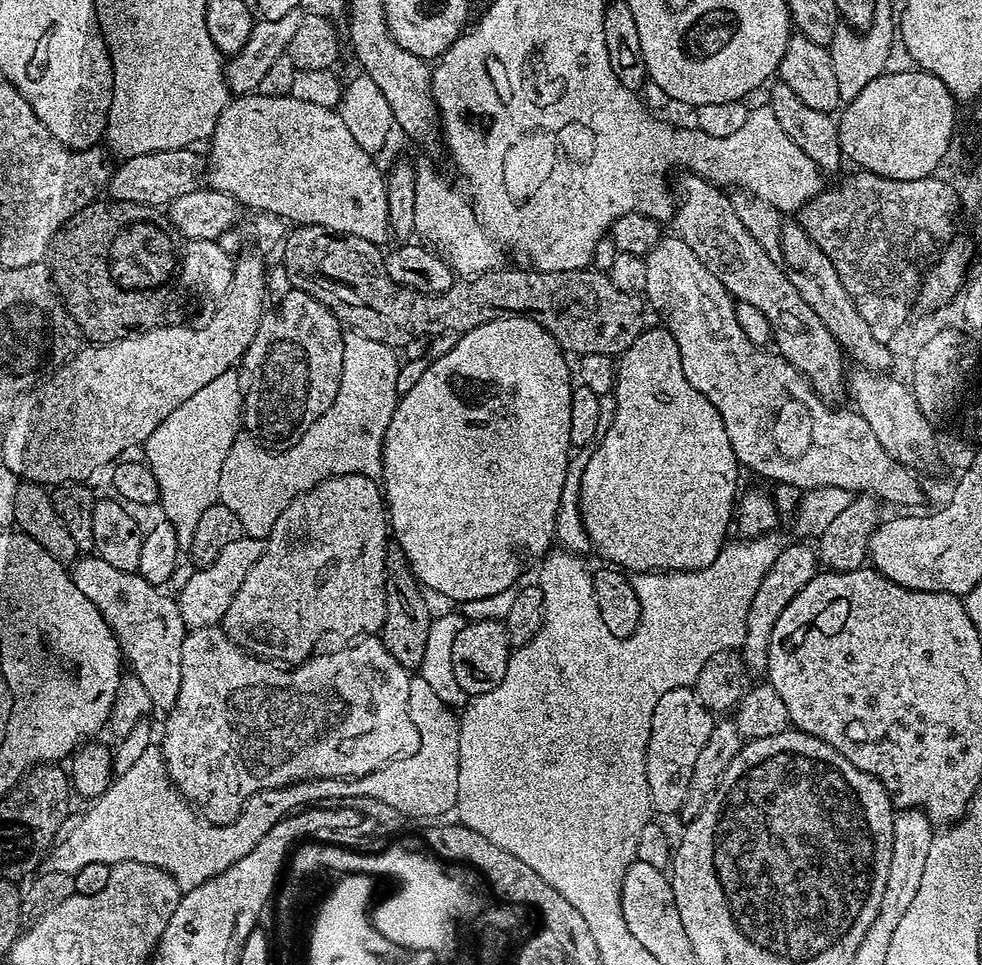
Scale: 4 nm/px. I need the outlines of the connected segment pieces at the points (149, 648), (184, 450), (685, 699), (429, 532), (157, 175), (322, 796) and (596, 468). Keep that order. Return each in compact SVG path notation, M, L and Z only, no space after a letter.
M84 554L71 561L70 575L74 586L94 602L98 614L106 618L106 626L120 643L123 659L130 667L131 675L142 682L146 694L150 694L153 709L167 710L178 698L178 686L182 686L182 642L186 629L182 622L180 606L175 595L167 596L163 587L146 582L140 573L127 572L95 554Z
M233 370L218 374L218 378L214 378L214 382L209 382L206 386L202 386L202 390L198 390L198 394L194 394L190 398L186 398L186 402L182 402L182 406L178 406L178 410L173 410L170 414L172 422L178 422L180 428L176 428L174 438L178 436L178 440L172 442L180 442L180 474L178 474L178 496L166 496L166 492L160 492L158 501L159 507L164 507L162 512L163 519L174 526L174 530L178 534L181 542L189 542L194 537L194 529L197 527L198 518L205 513L208 506L214 506L220 499L220 479L222 478L222 462L226 462L226 454L230 454L230 446L234 446L234 438L242 431L242 417L244 414L244 389L242 387L242 376L239 371Z
M695 687L666 690L666 694L658 698L654 706L654 718L650 722L650 742L646 750L646 782L650 786L652 806L657 813L679 813L698 754L709 741L713 725L713 713L702 706Z
M507 316L461 334L458 344L447 354L442 354L442 358L431 361L422 378L418 378L418 382L397 399L390 426L386 426L382 454L382 491L391 535L406 554L413 574L429 593L437 592L448 600L460 600L459 602L485 600L513 587L520 571L531 560L539 561L553 547L559 499L562 498L567 462L574 448L570 438L574 381L572 382L572 372L568 369L567 359L569 360L569 357L560 347L560 343L541 324L534 322L529 316Z
M189 146L121 159L113 167L112 179L106 185L107 195L113 200L145 204L153 210L163 209L172 204L174 198L182 198L182 194L190 194L195 188L201 187L206 176L206 160L196 151L195 147Z
M419 674L413 675L410 682L410 722L414 722L420 739L418 750L414 750L414 754L397 756L386 766L365 776L330 780L298 780L285 784L282 788L267 788L248 799L243 810L229 824L210 824L201 819L192 805L172 784L172 779L168 777L163 751L159 747L144 748L133 758L132 765L121 776L119 773L108 785L108 789L89 803L92 805L77 818L76 825L72 829L69 827L59 837L45 857L45 871L72 876L90 862L102 862L109 866L122 862L142 862L166 870L174 878L174 882L178 882L181 890L187 890L194 886L202 886L202 882L222 874L222 870L234 866L238 858L246 858L246 854L250 854L250 850L254 850L254 846L258 846L258 842L262 842L262 838L270 834L272 827L283 816L290 816L305 808L332 806L335 805L335 800L346 802L350 798L378 798L378 802L386 802L386 806L394 806L394 810L398 810L406 818L447 817L444 815L455 809L458 798L460 721L457 713L452 711L454 711L453 705L442 702L442 698L438 698L436 691L427 684L426 678L422 678Z
M663 326L645 327L630 350L626 350L618 357L616 364L616 386L614 393L617 398L617 409L614 415L614 422L606 430L604 436L599 437L595 445L590 462L586 465L586 472L582 476L580 494L581 520L584 523L586 534L591 540L591 547L600 551L605 556L609 565L621 570L637 572L697 572L699 568L710 566L714 558L723 550L726 541L729 539L728 527L734 524L734 509L738 504L738 491L736 483L740 480L742 465L736 459L734 446L730 442L730 434L726 434L726 426L718 414L718 410L690 382L686 382L686 374L682 374L682 354L678 354L678 342L674 342L674 334L670 334Z

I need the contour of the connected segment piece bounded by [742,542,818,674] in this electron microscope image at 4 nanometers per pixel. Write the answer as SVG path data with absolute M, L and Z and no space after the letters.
M796 542L800 544L785 543L781 547L778 558L774 558L774 566L762 578L762 586L758 586L758 594L754 594L754 602L750 602L750 614L746 614L746 638L742 645L744 667L749 673L767 673L768 670L768 647L770 646L770 634L774 634L774 622L782 614L790 602L794 602L794 594L806 586L816 577L818 571L817 549L808 542Z

